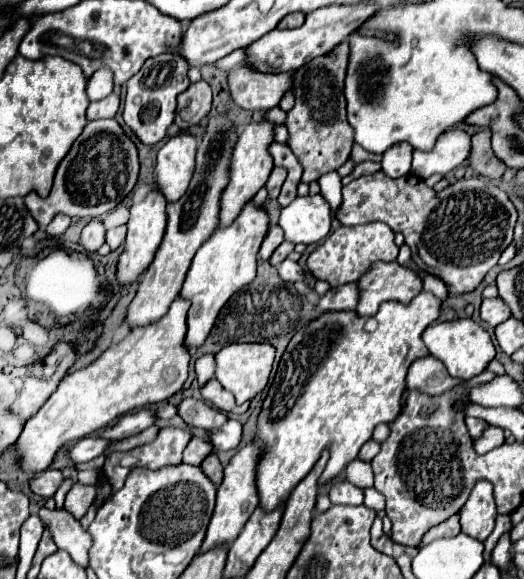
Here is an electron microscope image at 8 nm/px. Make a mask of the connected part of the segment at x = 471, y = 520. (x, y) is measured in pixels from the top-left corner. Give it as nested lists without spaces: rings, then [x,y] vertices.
[[[478,480],[474,484],[470,498],[460,510],[462,532],[484,542],[494,528],[494,518],[496,518],[496,506],[492,496],[492,484],[488,480]]]

